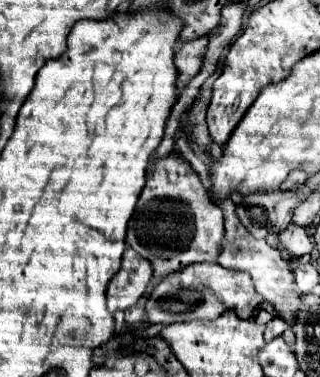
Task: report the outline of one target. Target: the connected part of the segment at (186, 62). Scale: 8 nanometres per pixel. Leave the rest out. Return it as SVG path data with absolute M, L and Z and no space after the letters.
M201 36L201 38L179 44L177 54L175 54L175 64L179 66L179 86L201 70L203 54L207 52L207 44L209 44L209 36Z

